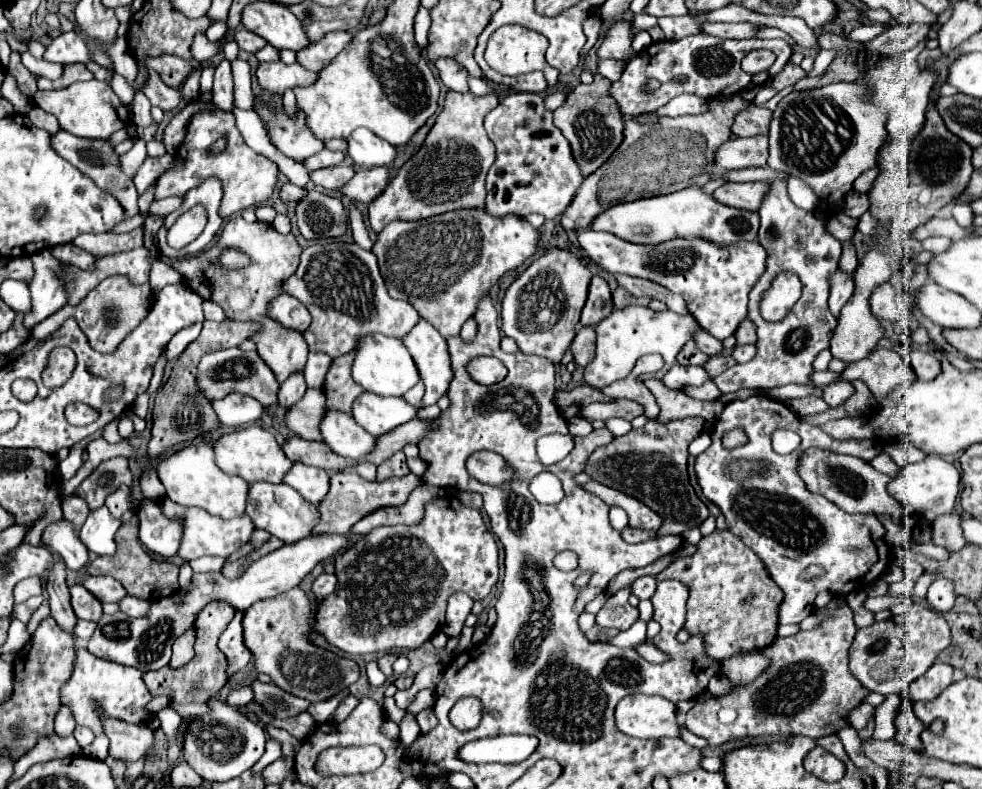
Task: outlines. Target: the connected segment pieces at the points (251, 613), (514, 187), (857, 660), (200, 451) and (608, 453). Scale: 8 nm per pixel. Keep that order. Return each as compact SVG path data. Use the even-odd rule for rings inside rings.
M297 586L281 596L273 596L271 600L259 600L243 616L243 638L245 646L255 656L255 668L259 672L269 674L277 688L315 704L333 698L351 682L355 682L359 674L355 670L359 668L353 660L341 658L307 642L307 632L311 628L309 610L309 598ZM349 670L353 670L351 676Z
M509 92L497 108L493 108L485 116L485 130L489 140L495 144L497 158L487 174L487 212L495 218L513 216L529 216L533 212L543 214L545 218L557 218L569 206L575 190L581 186L583 176L579 166L571 156L569 142L565 136L553 126L553 114L543 108L543 96L531 92Z
M913 604L905 624L899 620L883 620L875 622L873 626L859 628L849 650L849 668L867 690L879 692L883 696L899 694L907 690L913 680L927 672L927 668L935 662L937 654L947 648L947 644L949 624L945 618L923 604Z
M209 444L185 446L183 450L159 456L155 460L155 470L161 484L167 490L167 498L183 506L199 506L209 514L221 518L235 518L245 514L245 498L249 484L239 476L229 476L221 472L213 462L213 448Z
M655 418L647 420L643 428L631 430L621 438L613 438L609 446L605 444L597 448L597 452L593 452L585 462L585 474L657 510L663 518L659 536L681 536L685 530L699 526L709 516L707 506L697 498L687 476L687 446L701 432L703 422L703 418L685 418L669 424L659 424Z

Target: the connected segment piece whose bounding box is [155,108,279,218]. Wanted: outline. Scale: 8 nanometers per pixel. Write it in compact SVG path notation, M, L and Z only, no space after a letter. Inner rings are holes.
M215 108L195 114L187 126L185 140L177 148L175 158L177 158L175 166L169 168L167 172L163 172L163 176L159 178L159 184L155 188L157 200L167 198L167 196L183 196L187 190L201 184L201 180L205 180L207 176L219 176L223 182L223 190L225 190L219 214L223 218L227 218L239 210L263 206L271 198L271 194L277 186L277 174L279 174L277 166L271 160L267 160L265 156L255 154L245 144L241 132L235 126L233 114L227 110ZM219 138L227 140L225 150L223 152L209 152L208 148Z

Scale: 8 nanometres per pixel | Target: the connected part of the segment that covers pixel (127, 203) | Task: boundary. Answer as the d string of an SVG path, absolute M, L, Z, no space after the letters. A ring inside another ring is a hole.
M61 130L57 134L51 134L51 144L53 144L53 150L61 158L65 158L77 170L81 170L83 174L87 174L89 178L93 178L93 182L99 188L103 188L107 192L113 192L113 196L125 208L127 218L131 218L131 216L135 216L139 212L139 208L137 208L139 194L137 194L135 186L133 186L133 180L119 170L119 156L113 152L113 148L107 144L107 140L85 140L85 138L77 138L77 136L71 136L69 132L63 132Z

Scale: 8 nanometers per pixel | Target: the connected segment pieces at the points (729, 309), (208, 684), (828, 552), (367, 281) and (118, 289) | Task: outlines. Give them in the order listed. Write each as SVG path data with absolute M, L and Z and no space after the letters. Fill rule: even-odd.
M583 230L579 244L587 256L611 274L627 274L653 280L683 296L697 324L717 340L729 338L747 314L747 294L765 270L767 253L759 242L713 244L701 238L677 238L665 244L629 244L607 232Z
M211 602L209 606L203 608L203 612L199 614L199 620L195 622L195 630L197 630L197 642L195 642L195 658L179 668L179 670L171 670L169 665L155 670L155 672L145 672L145 684L149 688L149 692L153 692L153 696L167 696L171 702L203 702L211 696L215 696L227 682L227 674L225 674L225 654L217 648L217 640L219 636L225 632L229 620L233 620L235 610L227 604L221 602Z
M751 396L747 400L729 402L719 416L713 432L711 446L695 460L697 482L707 500L717 504L725 516L727 530L739 536L765 564L773 582L783 590L783 602L779 606L779 624L799 624L813 612L813 600L819 590L831 594L849 594L875 582L887 566L885 528L875 516L847 514L827 498L811 494L797 476L797 462L801 454L811 448L823 448L837 454L851 454L865 462L881 452L881 444L875 440L835 440L821 426L807 424L783 402L767 396ZM731 428L743 428L749 442L735 450L721 446L723 432ZM777 428L789 428L801 436L801 446L787 456L779 456L771 448L771 432ZM739 460L759 462L759 474L751 474L737 480L729 474L729 464ZM817 564L825 570L823 576L801 580L807 566Z
M315 242L301 254L297 272L285 280L285 292L301 300L313 316L311 326L303 332L309 350L319 350L337 358L355 348L357 336L385 334L393 338L405 336L419 314L405 300L393 300L377 268L371 250L363 250L349 242Z
M115 274L115 276L105 278L99 286L95 286L75 308L73 306L63 306L61 310L57 310L55 314L51 314L43 322L39 322L31 330L31 338L45 340L69 316L73 316L77 320L77 324L81 326L81 330L85 332L85 336L89 338L91 348L95 348L97 352L109 354L109 352L115 352L115 348L119 348L121 340L125 340L125 336L129 336L129 332L133 332L133 328L137 328L141 324L141 320L145 320L153 302L155 302L155 296L153 296L153 290L151 290L149 282L133 284L125 274Z

